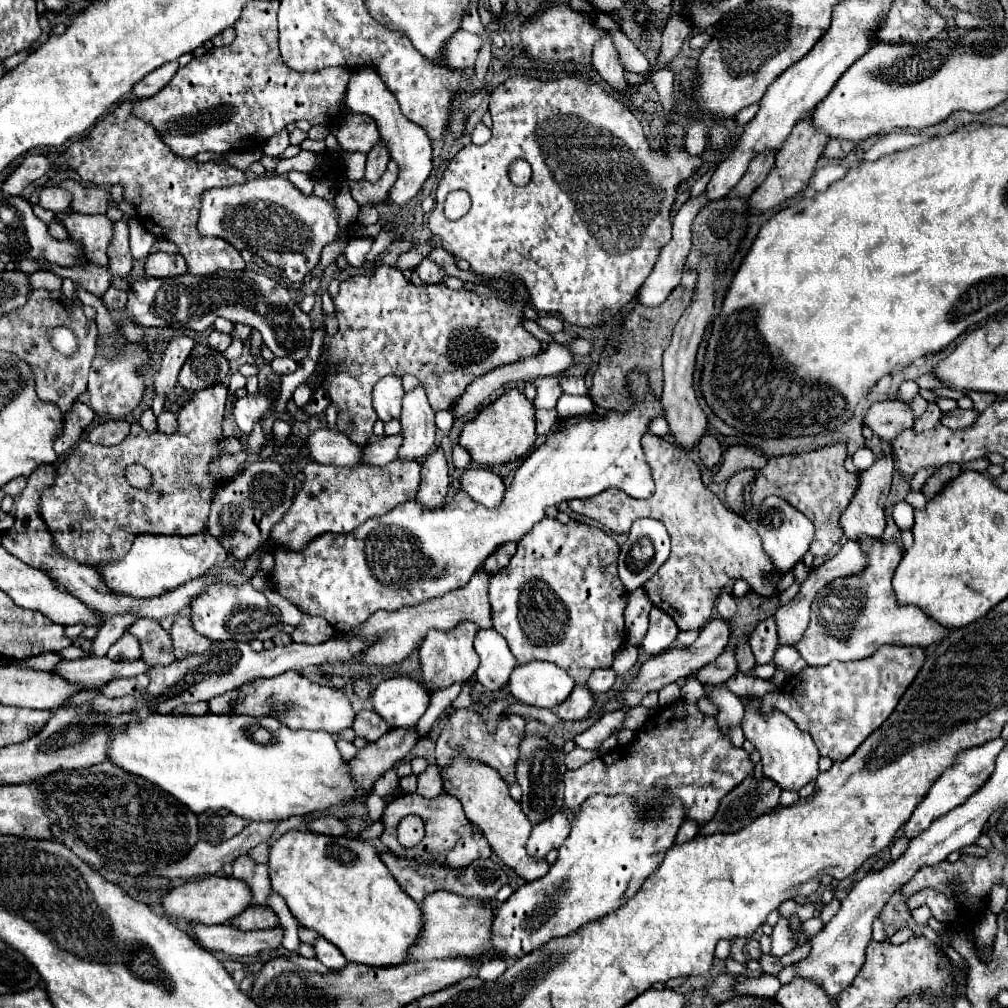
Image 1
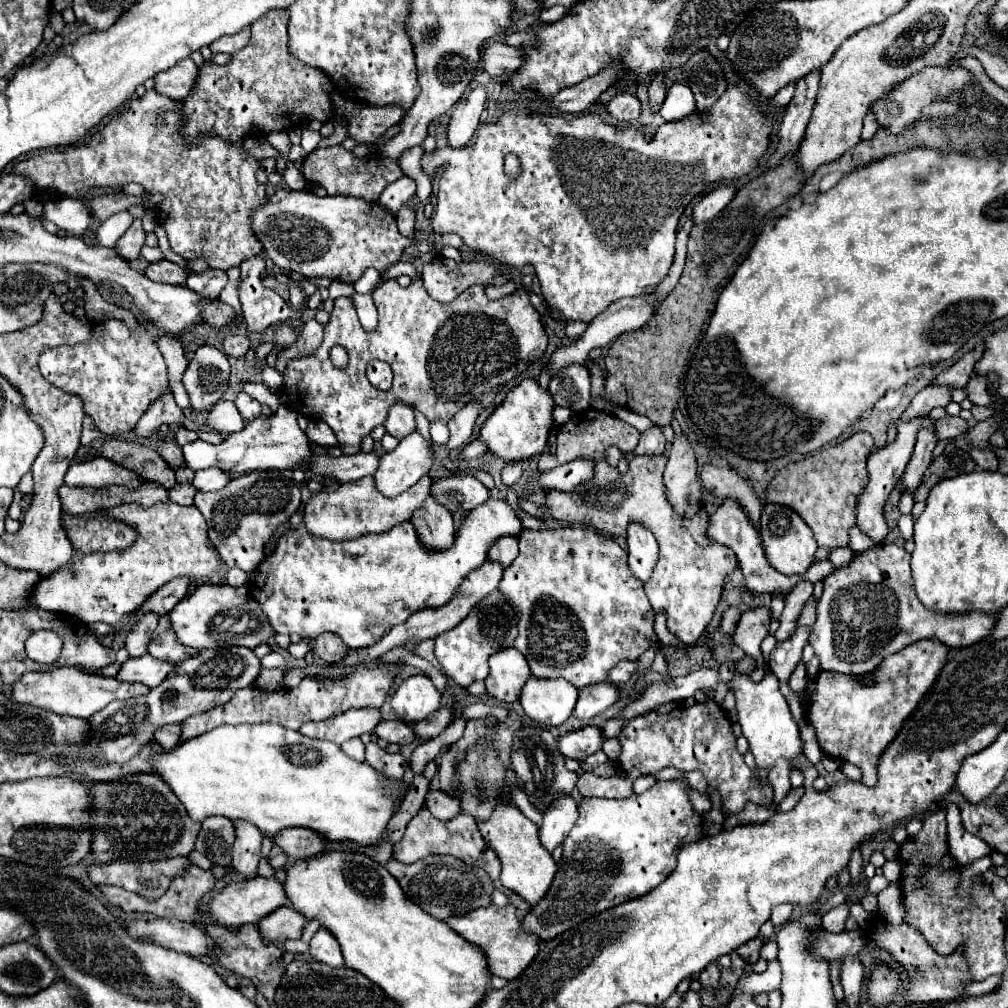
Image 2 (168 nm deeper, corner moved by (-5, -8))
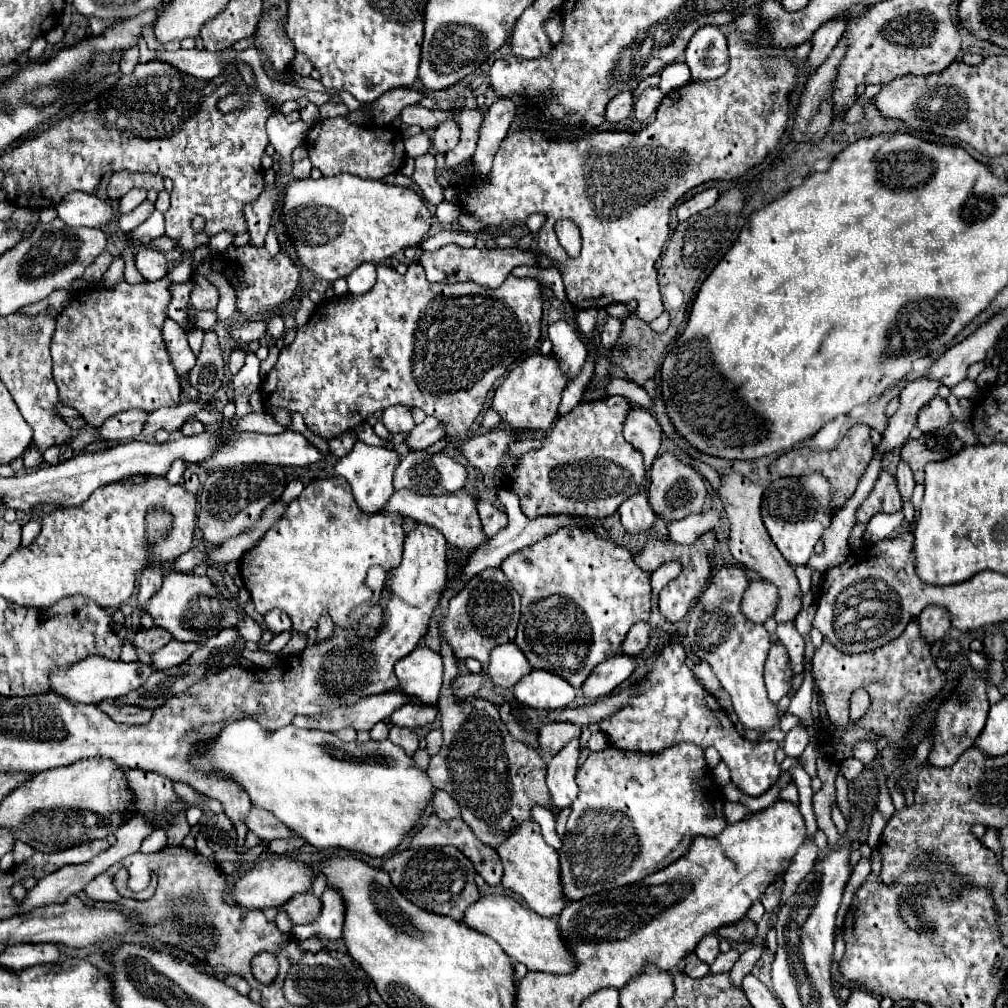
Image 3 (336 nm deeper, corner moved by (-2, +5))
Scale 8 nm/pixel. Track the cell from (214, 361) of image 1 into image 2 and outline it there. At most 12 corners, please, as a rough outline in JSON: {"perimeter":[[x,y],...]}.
{"perimeter":[[200,346],[182,376],[192,408],[208,410],[228,388],[228,358]]}

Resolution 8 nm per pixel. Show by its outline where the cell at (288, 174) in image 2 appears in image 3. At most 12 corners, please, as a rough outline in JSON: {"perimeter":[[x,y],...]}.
{"perimeter":[[283,113],[267,121],[269,141],[281,159],[305,141],[303,121],[287,123]]}

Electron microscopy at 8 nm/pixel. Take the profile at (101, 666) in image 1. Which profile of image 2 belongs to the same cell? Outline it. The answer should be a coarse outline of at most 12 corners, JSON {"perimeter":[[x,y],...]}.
{"perimeter":[[146,654],[122,664],[116,680],[158,686],[174,664]]}

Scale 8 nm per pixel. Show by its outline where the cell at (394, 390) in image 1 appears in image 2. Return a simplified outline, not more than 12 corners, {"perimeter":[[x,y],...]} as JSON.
{"perimeter":[[394,402],[384,428],[396,438],[414,428],[414,412],[404,402]]}

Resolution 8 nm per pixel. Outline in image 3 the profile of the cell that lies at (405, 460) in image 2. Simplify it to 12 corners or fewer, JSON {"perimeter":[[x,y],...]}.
{"perimeter":[[355,443],[335,473],[367,515],[393,495],[399,453]]}

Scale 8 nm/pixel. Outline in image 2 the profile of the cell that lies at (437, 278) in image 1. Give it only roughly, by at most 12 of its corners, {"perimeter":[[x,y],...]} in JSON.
{"perimeter":[[436,256],[422,280],[434,300],[452,302],[472,284],[488,286],[500,268]]}

